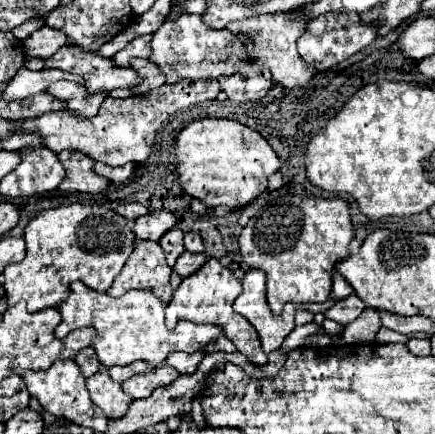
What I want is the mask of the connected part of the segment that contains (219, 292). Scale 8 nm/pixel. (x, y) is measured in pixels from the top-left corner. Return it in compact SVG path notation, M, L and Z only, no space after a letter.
M210 257L198 269L198 273L192 273L186 279L182 279L180 287L176 289L170 303L166 305L166 325L170 329L174 329L178 319L186 319L186 321L192 321L192 323L218 325L218 327L224 329L224 335L238 347L238 351L242 355L246 355L256 365L264 365L268 359L266 359L266 353L262 351L258 333L252 329L252 323L246 321L246 317L242 317L240 313L236 313L232 309L232 303L240 293L242 293L242 281L228 267L220 265L218 259Z

